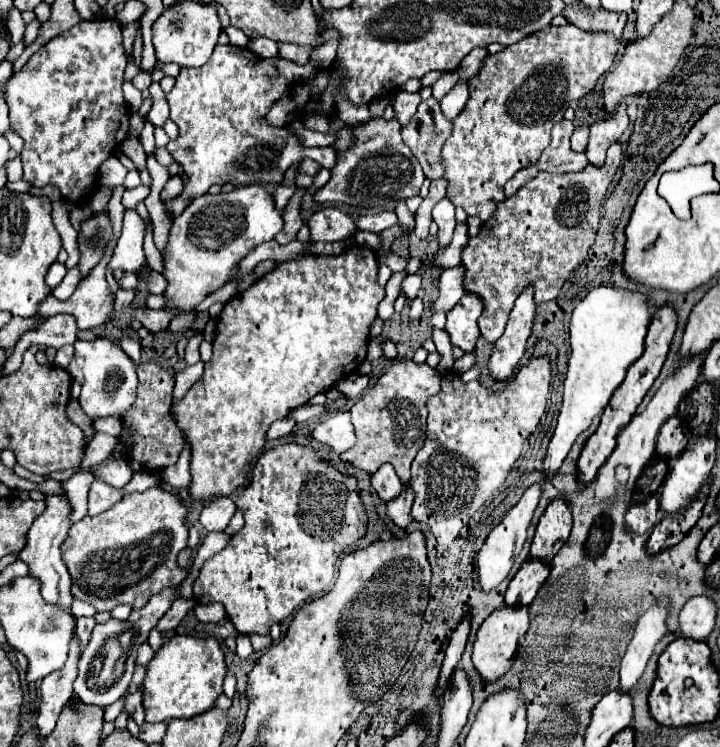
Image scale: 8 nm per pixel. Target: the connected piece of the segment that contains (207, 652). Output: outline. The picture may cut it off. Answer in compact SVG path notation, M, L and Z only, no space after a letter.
M174 635L148 663L146 679L142 683L146 721L168 723L170 719L190 719L212 709L218 695L222 695L224 677L224 651L214 637Z

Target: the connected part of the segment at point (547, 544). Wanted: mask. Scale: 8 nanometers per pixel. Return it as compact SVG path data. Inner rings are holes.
M562 499L552 501L536 527L536 535L530 545L530 559L552 561L558 549L568 539L570 529L572 529L572 515L568 505Z

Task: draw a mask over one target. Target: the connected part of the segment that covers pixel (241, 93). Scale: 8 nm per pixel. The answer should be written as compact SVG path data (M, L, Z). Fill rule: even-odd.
M216 45L204 67L182 67L174 89L166 95L170 119L180 129L178 139L168 143L166 149L175 162L182 163L188 176L182 193L164 201L172 219L176 219L194 197L208 193L214 183L280 183L284 171L304 157L304 147L294 135L266 121L268 109L288 91L290 83L276 73L274 63L260 59L246 47Z

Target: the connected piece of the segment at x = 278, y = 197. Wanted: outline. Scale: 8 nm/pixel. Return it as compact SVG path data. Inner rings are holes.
M278 185L278 189L274 191L276 209L278 209L280 213L284 213L284 209L286 209L286 205L288 205L290 197L294 195L294 191L296 191L296 189L292 189L292 187L286 187L286 185Z

